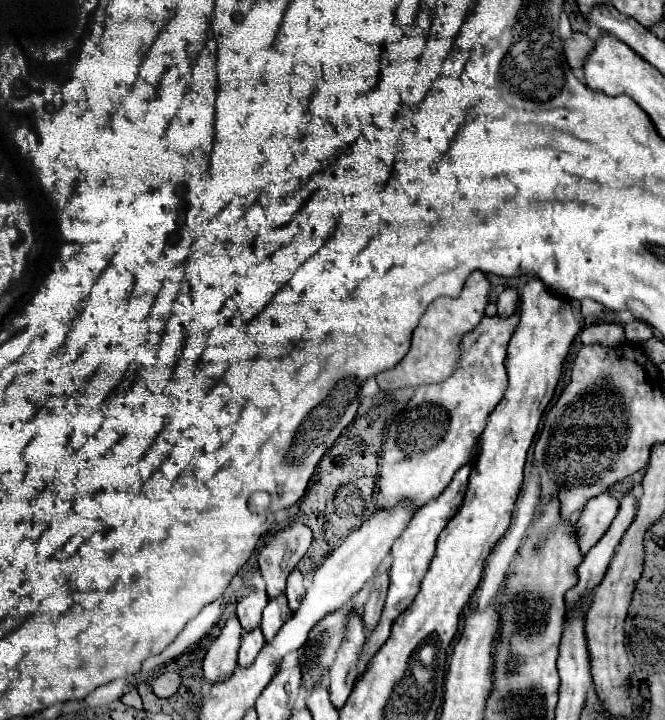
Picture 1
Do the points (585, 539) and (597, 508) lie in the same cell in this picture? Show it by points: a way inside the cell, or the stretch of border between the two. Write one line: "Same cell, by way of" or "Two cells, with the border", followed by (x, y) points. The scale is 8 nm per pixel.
Same cell, by way of (591, 524)

